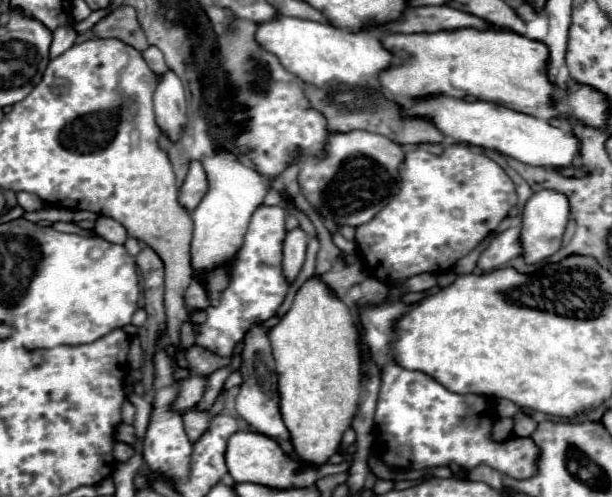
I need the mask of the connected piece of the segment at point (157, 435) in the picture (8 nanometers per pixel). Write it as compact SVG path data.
M160 341L160 347L154 355L154 365L156 365L156 395L154 395L154 411L152 411L152 421L146 431L142 451L144 451L144 461L150 465L152 471L162 471L166 477L174 481L184 481L188 475L188 459L192 453L192 443L188 441L188 435L182 425L182 415L172 411L172 403L178 393L178 381L172 379L172 357L164 353L164 341Z

